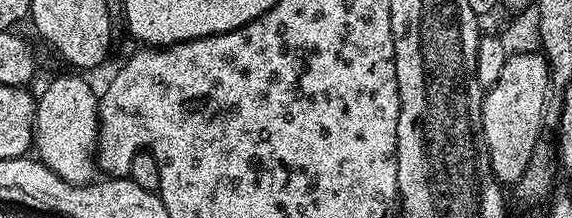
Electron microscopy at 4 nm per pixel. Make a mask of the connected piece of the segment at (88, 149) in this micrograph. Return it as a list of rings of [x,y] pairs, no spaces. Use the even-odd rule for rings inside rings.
[[[85,76],[58,77],[36,97],[34,144],[37,160],[43,161],[60,179],[73,185],[88,185],[95,180],[98,148],[99,94],[85,81]]]

